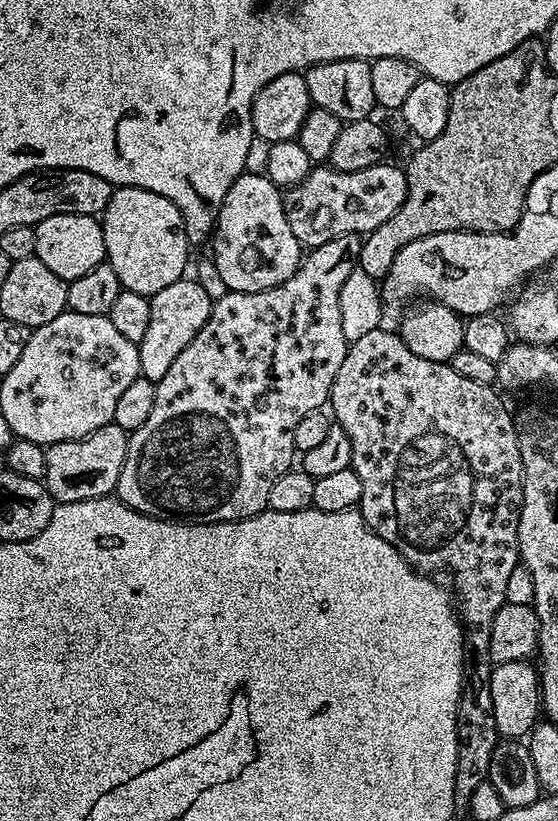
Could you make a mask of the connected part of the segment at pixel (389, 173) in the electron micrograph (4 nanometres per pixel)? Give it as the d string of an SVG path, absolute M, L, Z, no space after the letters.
M381 162L374 166L366 166L366 170L350 170L343 172L331 166L316 166L302 182L287 189L283 193L286 222L290 222L290 230L294 230L294 238L308 250L322 246L322 242L330 242L330 238L367 234L372 232L386 218L390 218L402 206L408 193L408 174L403 167Z

